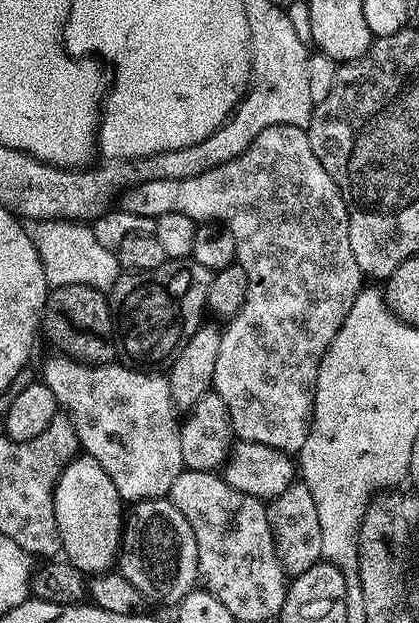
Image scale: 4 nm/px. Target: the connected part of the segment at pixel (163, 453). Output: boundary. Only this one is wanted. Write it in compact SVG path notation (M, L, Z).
M60 352L54 355L54 358L49 358L42 364L41 374L39 370L40 381L51 388L58 407L73 423L80 449L99 460L99 464L103 464L103 472L111 476L111 484L115 484L122 503L132 504L148 498L166 497L171 484L175 484L175 476L179 476L185 469L183 452L179 445L179 410L173 405L168 377L164 373L134 368L129 364L95 366L78 362L76 358L66 357Z

